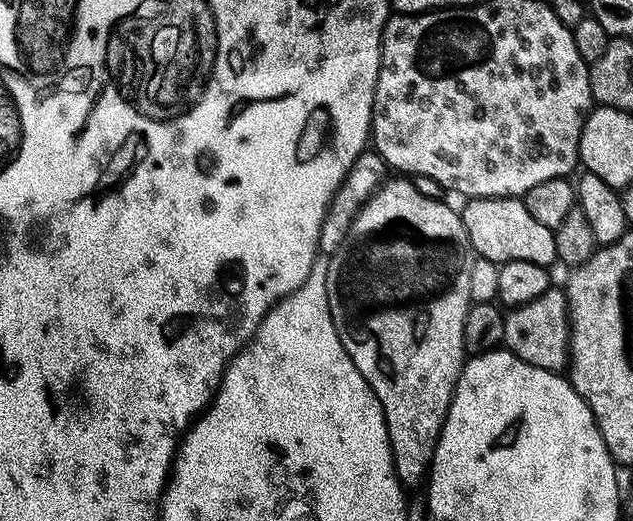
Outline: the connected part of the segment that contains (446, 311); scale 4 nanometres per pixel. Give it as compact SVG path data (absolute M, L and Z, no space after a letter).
M392 179L385 180L384 184L381 185L375 193L373 193L371 199L369 199L369 201L361 207L356 218L354 218L354 220L350 223L350 227L346 231L346 239L342 239L342 247L338 247L338 251L334 251L328 257L328 302L330 303L330 315L332 316L332 322L338 331L338 339L342 339L342 347L346 347L346 355L350 355L350 359L354 359L354 367L358 367L358 371L362 371L362 379L366 379L366 383L370 383L370 387L374 391L374 395L378 395L378 403L382 403L382 411L384 412L384 418L386 419L386 431L388 432L388 438L390 439L390 451L392 452L392 458L394 459L394 471L398 475L401 485L411 487L411 485L418 484L419 481L421 484L421 482L427 478L428 471L432 467L434 451L438 447L440 432L444 426L444 420L448 414L448 408L452 402L452 396L456 390L456 384L460 382L460 373L464 369L466 354L464 352L464 344L462 343L462 327L466 323L468 307L473 304L472 296L470 295L470 267L474 267L477 256L475 251L472 250L470 239L466 235L466 227L464 226L463 216L461 216L457 210L455 213L455 211L447 205L447 200L422 195L422 191L418 191L418 187L411 180L400 180L404 181L392 181Z

